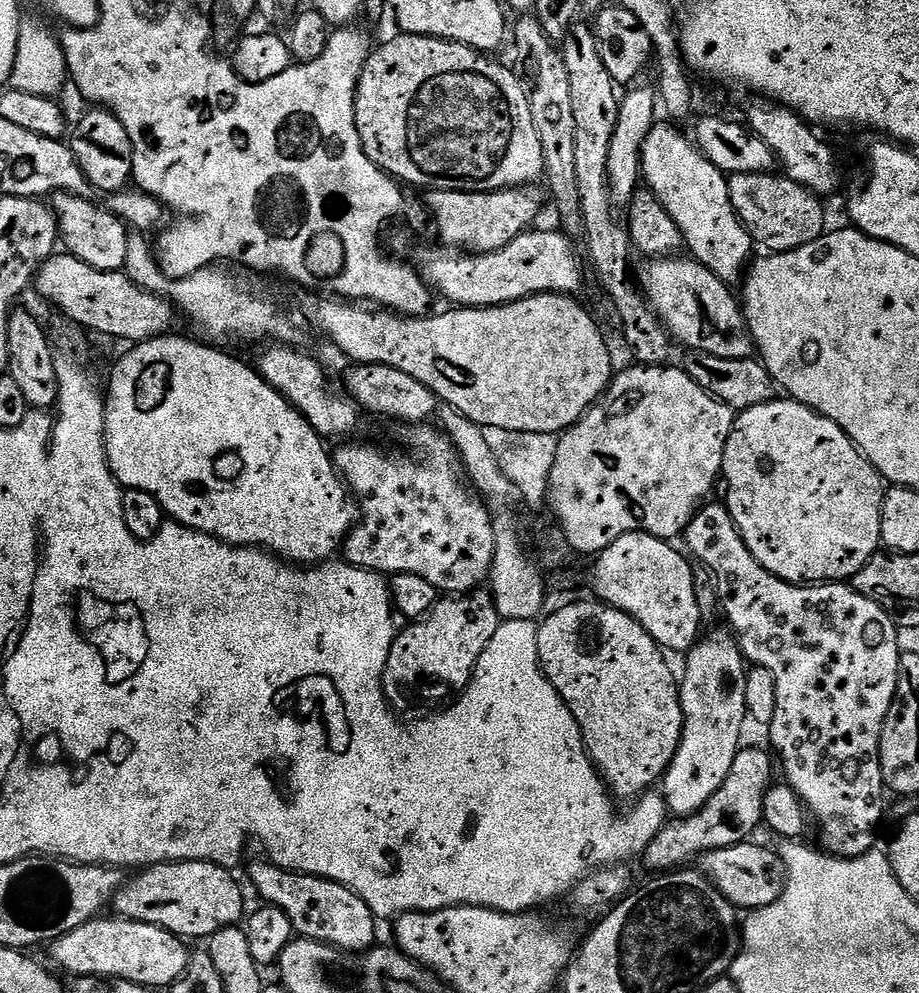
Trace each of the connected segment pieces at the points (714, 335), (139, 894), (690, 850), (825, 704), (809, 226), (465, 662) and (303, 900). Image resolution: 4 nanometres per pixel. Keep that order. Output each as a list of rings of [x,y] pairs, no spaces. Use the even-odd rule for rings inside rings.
[[[652,258],[644,269],[639,269],[638,283],[644,296],[652,303],[656,317],[664,324],[664,329],[677,345],[688,352],[705,352],[718,358],[749,359],[753,355],[752,336],[748,333],[748,324],[744,321],[744,310],[739,299],[732,297],[733,289],[723,284],[706,266],[691,258]]]
[[[206,860],[154,864],[133,876],[136,876],[133,880],[131,877],[121,884],[114,897],[115,911],[123,919],[162,926],[181,938],[207,938],[218,930],[239,925],[245,919],[241,881],[232,877],[235,875],[229,869],[219,868]]]
[[[741,747],[734,758],[734,766],[730,766],[726,782],[722,782],[706,806],[702,806],[692,816],[669,819],[642,853],[642,860],[652,868],[660,868],[656,870],[676,870],[687,865],[684,864],[687,860],[695,861],[701,854],[712,852],[715,848],[745,843],[751,837],[748,835],[756,827],[761,827],[764,818],[764,796],[774,780],[773,757],[769,756],[760,748]]]
[[[723,503],[710,504],[701,507],[693,516],[682,533],[682,540],[688,543],[689,549],[687,548],[687,551],[694,557],[695,563],[704,564],[706,570],[710,570],[710,574],[716,580],[716,599],[722,609],[723,619],[724,616],[728,619],[729,625],[727,624],[727,627],[736,637],[736,643],[739,644],[745,661],[749,665],[765,668],[770,670],[770,674],[774,674],[774,682],[778,690],[778,702],[774,710],[770,731],[772,731],[772,744],[776,747],[777,753],[775,752],[775,755],[778,760],[778,755],[780,755],[780,760],[784,763],[783,779],[798,794],[801,804],[804,805],[809,817],[814,821],[814,828],[820,831],[819,847],[823,851],[830,856],[843,856],[845,860],[871,852],[877,847],[876,831],[879,830],[880,819],[884,816],[886,789],[882,778],[882,766],[880,765],[880,735],[882,734],[882,726],[886,722],[886,714],[896,697],[896,687],[898,686],[898,662],[902,651],[900,640],[896,637],[898,626],[884,613],[882,606],[878,606],[847,583],[821,582],[815,586],[801,586],[787,584],[774,574],[770,574],[757,562],[754,554],[750,554],[750,550],[744,539],[741,538],[740,531],[736,529],[734,518],[728,513],[727,507]]]
[[[772,172],[729,175],[728,189],[736,217],[744,223],[744,229],[751,234],[753,241],[769,253],[801,248],[823,236],[826,231],[824,208],[820,205],[823,203],[789,176]]]
[[[488,590],[466,592],[441,599],[423,620],[409,623],[408,627],[393,639],[392,649],[384,667],[384,697],[388,699],[389,705],[393,709],[401,710],[400,708],[416,708],[419,704],[443,705],[451,701],[454,694],[459,694],[468,687],[478,658],[485,656],[489,646],[495,641],[501,623],[494,598]]]
[[[261,858],[249,866],[247,879],[252,880],[265,905],[285,912],[292,923],[293,933],[305,940],[317,940],[340,949],[341,952],[367,952],[377,943],[378,918],[354,890],[321,876],[308,876],[305,872],[287,872],[276,864]]]

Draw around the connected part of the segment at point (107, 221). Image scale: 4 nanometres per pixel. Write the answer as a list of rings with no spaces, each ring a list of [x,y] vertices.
[[[57,192],[51,197],[50,207],[56,215],[56,226],[59,239],[62,241],[71,255],[76,256],[82,262],[94,266],[94,270],[103,272],[119,272],[126,262],[126,250],[128,249],[129,227],[115,216],[107,207],[99,208],[91,204],[91,199],[75,196],[69,192]]]

